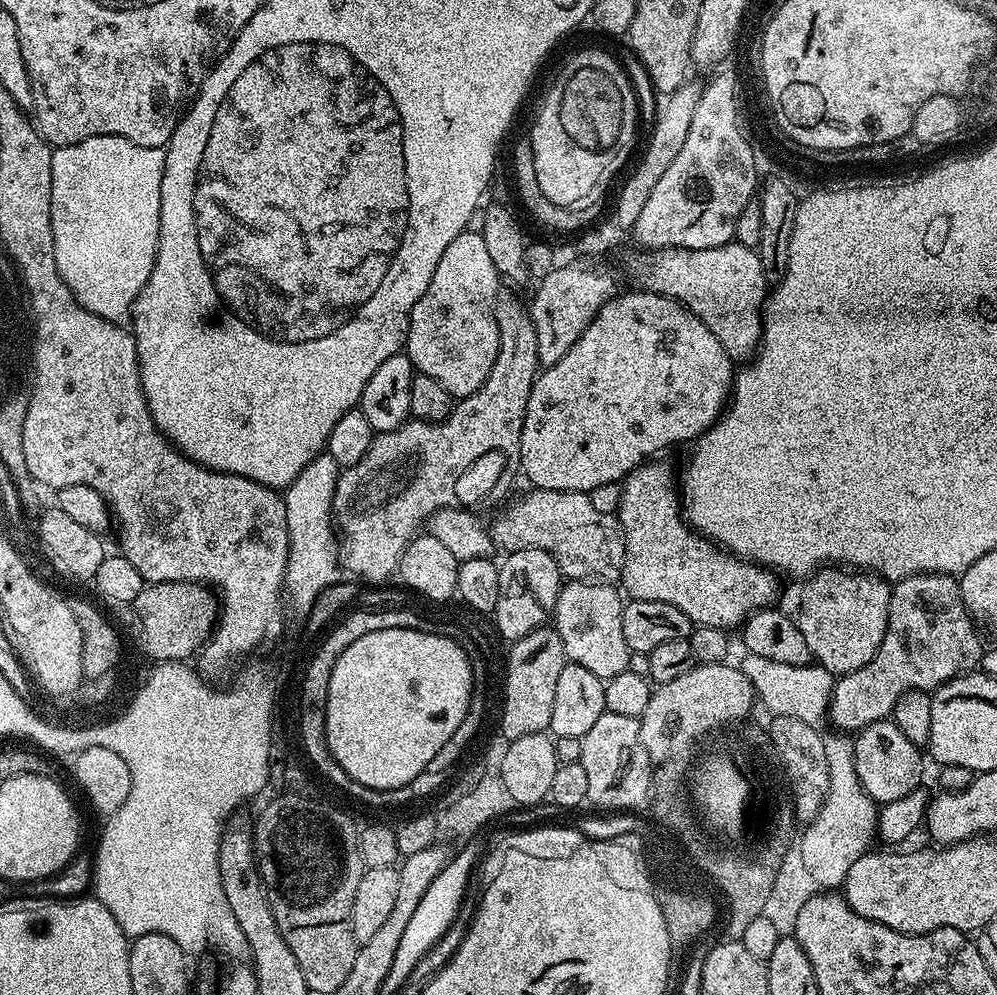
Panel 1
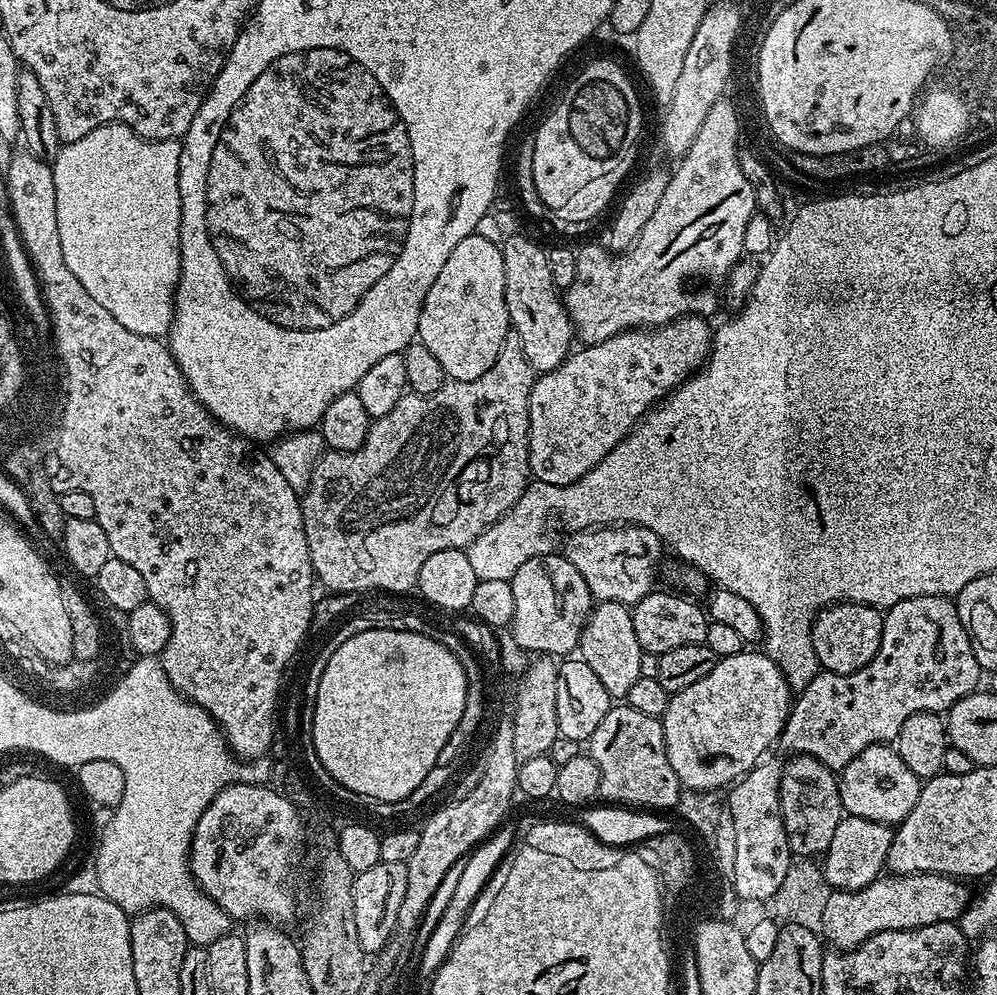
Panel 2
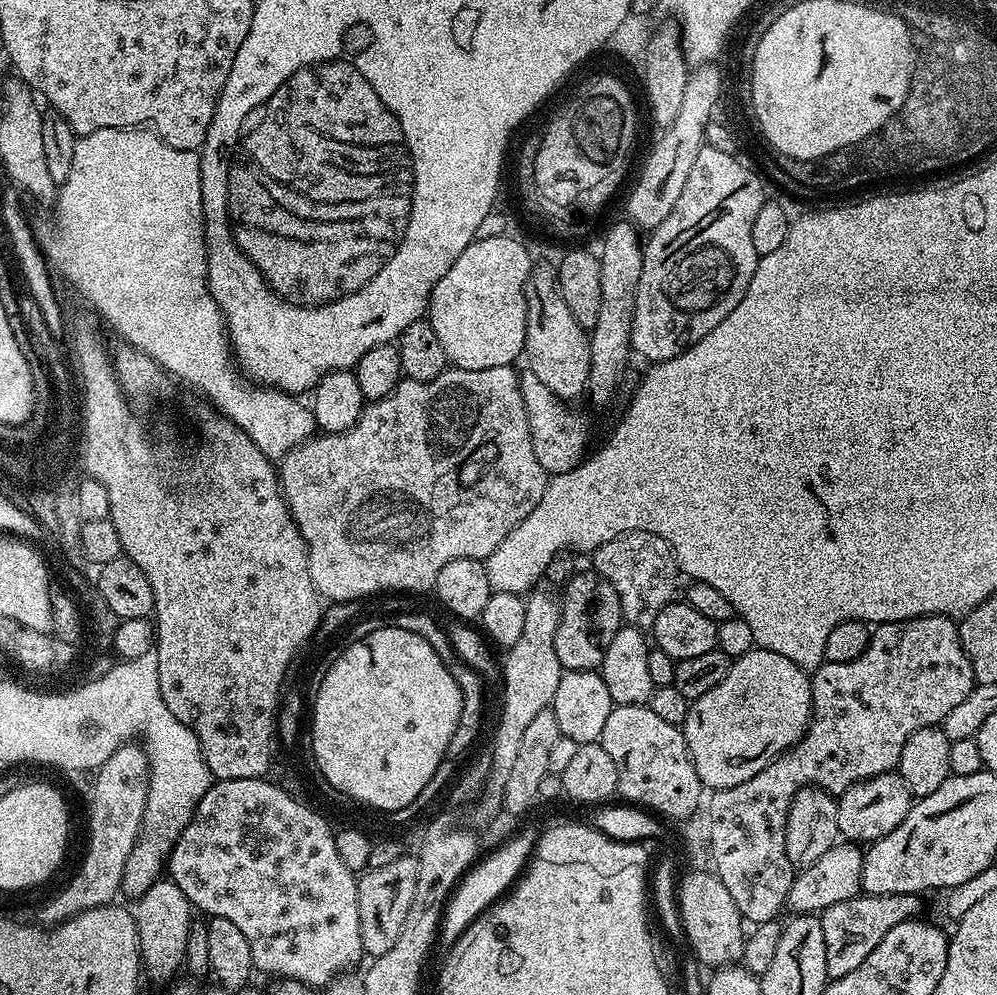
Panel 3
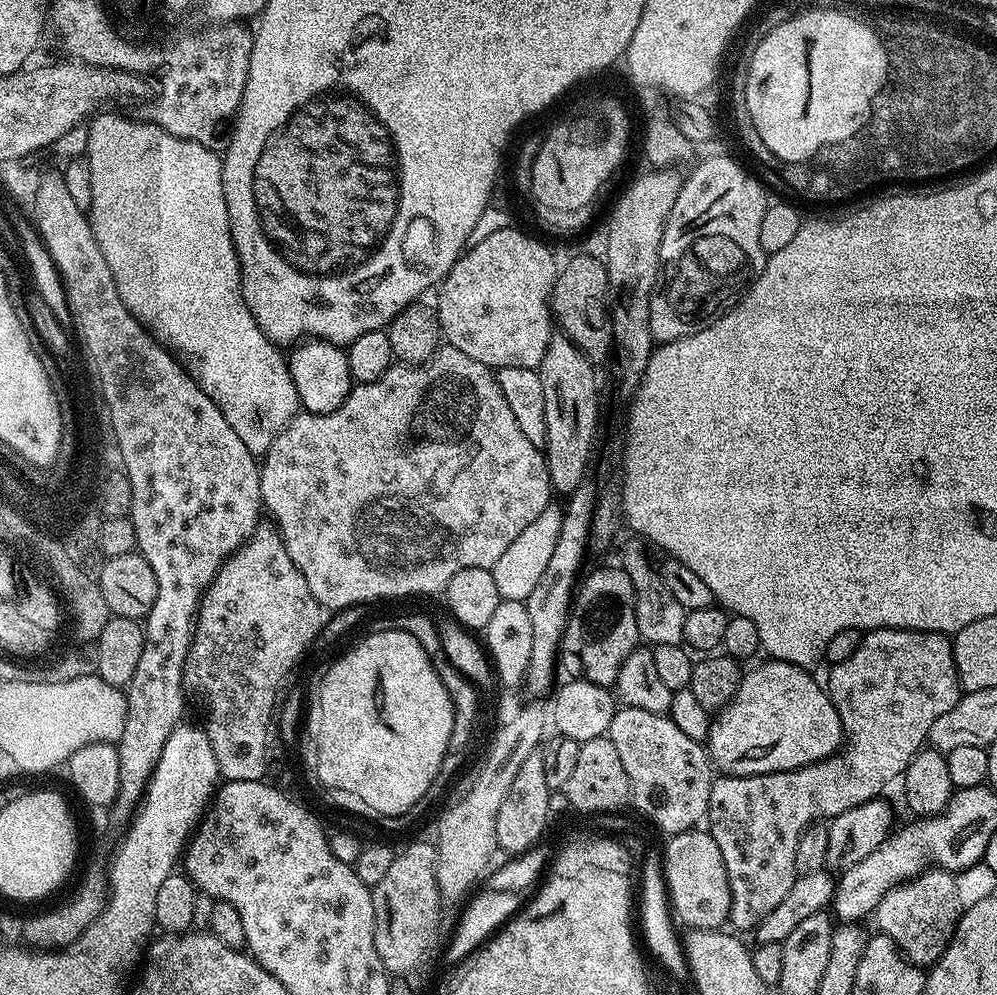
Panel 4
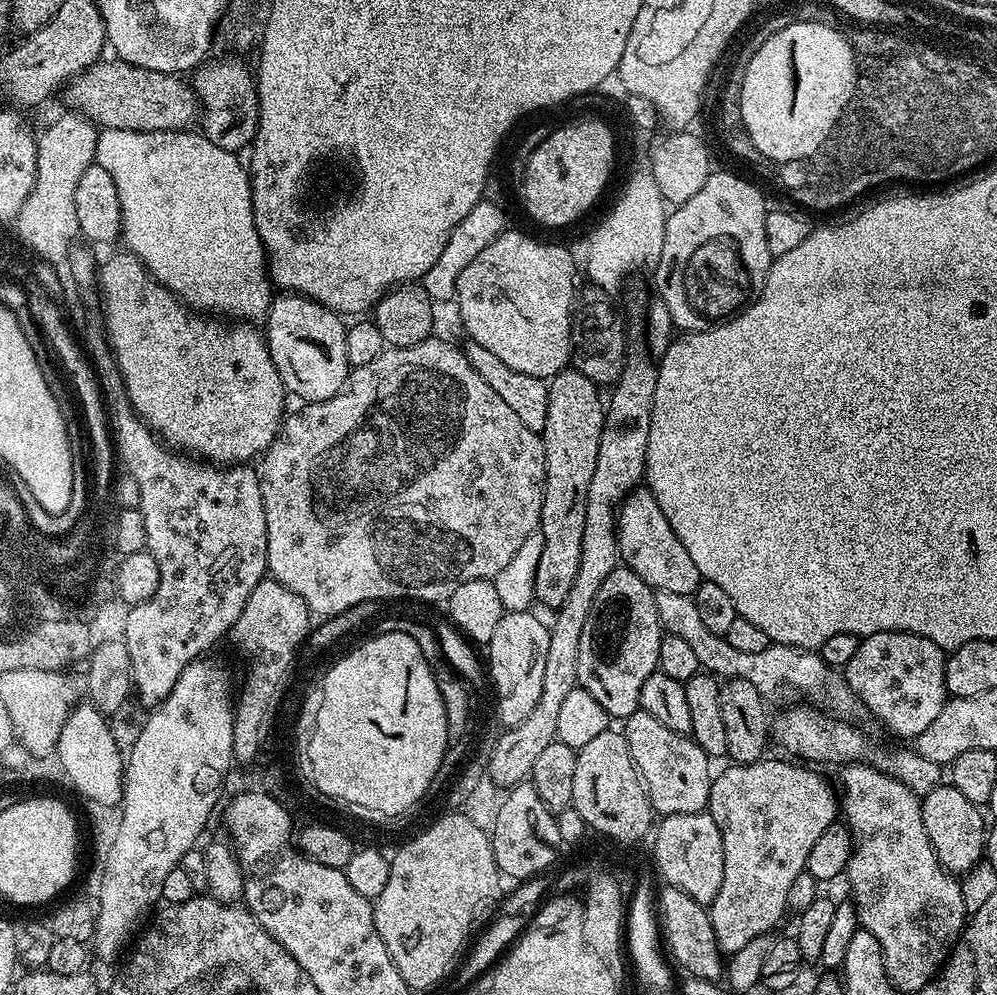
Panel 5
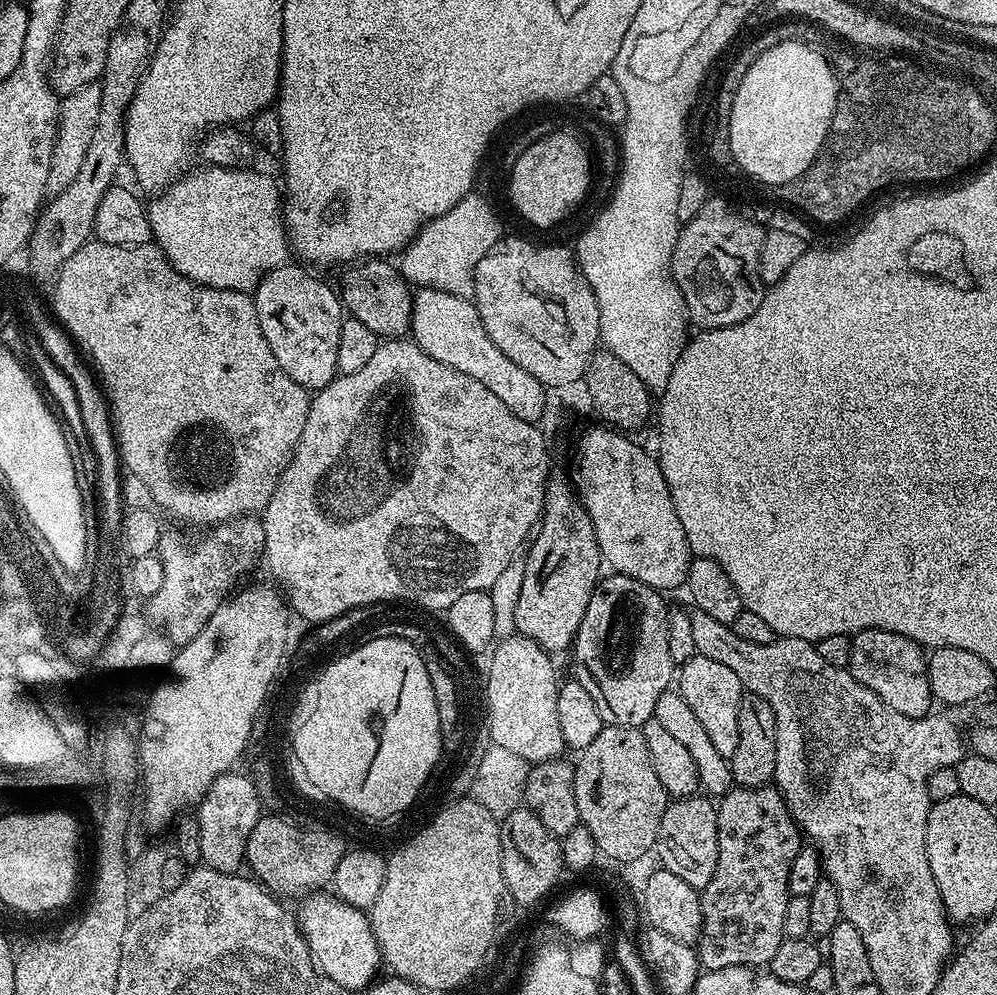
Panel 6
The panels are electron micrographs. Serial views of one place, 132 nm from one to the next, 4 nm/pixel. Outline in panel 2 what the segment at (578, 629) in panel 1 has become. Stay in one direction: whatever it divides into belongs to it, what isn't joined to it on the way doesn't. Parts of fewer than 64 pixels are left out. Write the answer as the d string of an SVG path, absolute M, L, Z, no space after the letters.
M601 600L593 607L580 631L578 656L594 670L595 676L602 681L602 686L613 698L627 697L630 686L638 682L641 659L644 651L638 646L638 638L634 634L634 622L627 604Z

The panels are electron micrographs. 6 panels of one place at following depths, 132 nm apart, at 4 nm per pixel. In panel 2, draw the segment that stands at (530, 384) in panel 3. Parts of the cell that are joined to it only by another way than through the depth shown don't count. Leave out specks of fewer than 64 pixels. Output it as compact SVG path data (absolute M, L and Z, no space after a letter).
M683 316L677 320L671 320L668 324L657 324L654 328L634 328L626 332L620 332L617 336L606 338L597 344L589 344L581 347L579 350L573 351L568 359L563 360L557 368L537 375L534 386L530 390L530 402L528 403L528 470L535 479L553 484L561 488L570 482L574 482L578 478L582 478L582 474L586 474L594 466L598 466L598 462L602 462L602 458L606 458L606 454L610 454L610 450L614 450L614 446L618 446L618 442L622 442L627 438L629 432L639 424L641 418L648 413L648 409L659 405L669 394L676 391L689 376L693 376L695 372L699 372L704 366L708 353L712 350L713 329L708 329L709 321L703 316Z

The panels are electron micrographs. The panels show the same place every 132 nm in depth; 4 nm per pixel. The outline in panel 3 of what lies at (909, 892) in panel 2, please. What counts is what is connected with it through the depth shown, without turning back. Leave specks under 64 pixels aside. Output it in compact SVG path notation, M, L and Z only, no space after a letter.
M915 892L910 894L882 894L870 896L861 894L846 902L834 902L824 912L819 913L822 922L822 935L826 938L826 966L831 979L842 978L842 974L850 974L854 966L862 966L866 962L866 954L898 926L898 922L906 922L919 917L921 897Z

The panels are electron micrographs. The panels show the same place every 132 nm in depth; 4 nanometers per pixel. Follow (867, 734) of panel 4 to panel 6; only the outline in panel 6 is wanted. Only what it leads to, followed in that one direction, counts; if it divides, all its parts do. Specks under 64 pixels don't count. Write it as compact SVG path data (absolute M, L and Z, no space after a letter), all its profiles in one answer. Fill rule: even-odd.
M877 628L862 630L852 637L847 669L854 679L862 682L862 686L878 694L880 701L890 706L890 710L898 710L898 714L906 714L911 720L929 715L931 708L928 707L933 707L934 701L928 681L926 652L910 638ZM733 787L731 792L719 797L716 809L718 822L718 866L714 866L714 878L700 892L702 906L702 930L698 941L700 966L704 970L726 970L726 966L746 966L753 970L767 966L778 946L786 939L782 921L788 905L788 879L790 865L798 858L802 846L800 825L788 813L786 802L779 788Z

